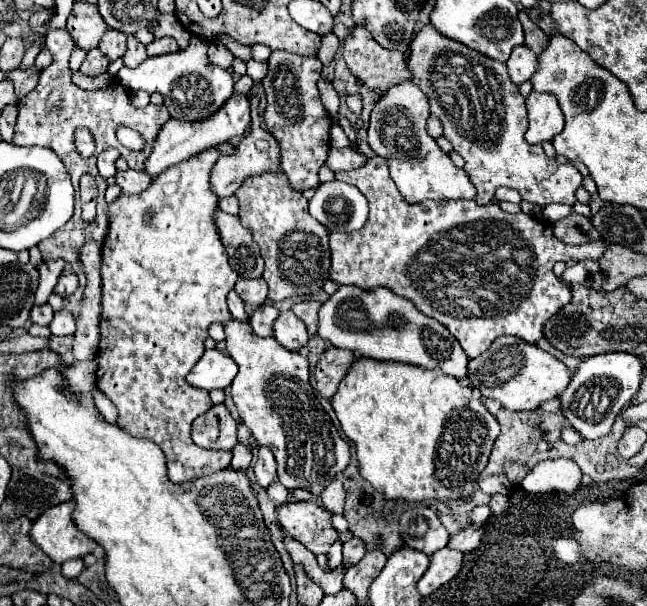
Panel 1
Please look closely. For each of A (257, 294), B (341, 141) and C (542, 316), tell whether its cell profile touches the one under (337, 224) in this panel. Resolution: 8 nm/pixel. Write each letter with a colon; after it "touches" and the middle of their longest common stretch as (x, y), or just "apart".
A: apart
B: apart
C: touches (364, 198)

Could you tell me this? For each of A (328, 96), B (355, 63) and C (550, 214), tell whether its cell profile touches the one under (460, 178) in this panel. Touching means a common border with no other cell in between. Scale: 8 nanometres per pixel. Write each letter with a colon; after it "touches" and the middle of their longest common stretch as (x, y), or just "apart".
A: apart
B: touches (394, 85)
C: apart

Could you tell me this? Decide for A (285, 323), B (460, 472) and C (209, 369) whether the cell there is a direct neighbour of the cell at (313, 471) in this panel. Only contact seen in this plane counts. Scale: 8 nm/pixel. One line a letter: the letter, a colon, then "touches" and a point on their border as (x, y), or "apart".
A: touches (283, 346)
B: touches (345, 436)
C: touches (237, 367)

